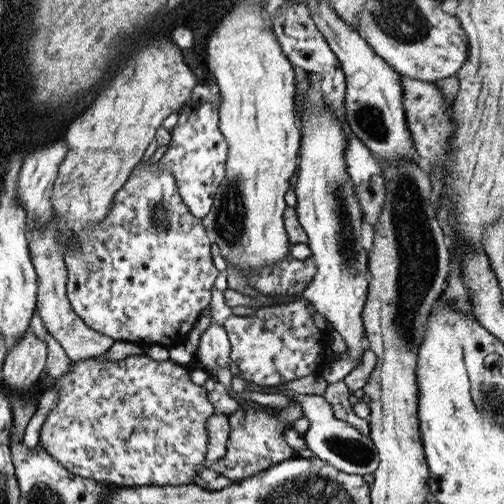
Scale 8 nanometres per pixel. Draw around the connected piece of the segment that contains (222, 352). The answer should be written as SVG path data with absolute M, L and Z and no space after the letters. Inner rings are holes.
M211 322L200 336L200 346L196 351L199 362L202 362L212 376L216 374L216 366L232 366L232 347L226 335L225 327Z

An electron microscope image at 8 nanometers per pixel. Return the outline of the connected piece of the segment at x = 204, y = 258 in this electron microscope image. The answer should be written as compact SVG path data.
M146 161L144 165L136 166L132 174L126 179L124 186L114 195L112 208L109 210L106 218L103 218L101 223L98 223L87 232L87 238L90 238L90 240L82 240L83 236L78 235L77 238L80 241L77 242L77 245L70 245L65 248L63 259L66 268L68 268L66 293L68 293L70 307L86 323L86 326L106 337L110 337L114 341L125 341L135 343L136 345L141 344L144 347L157 345L169 351L174 346L184 345L187 342L187 336L191 332L192 326L194 326L201 313L211 303L212 288L216 278L219 276L219 271L214 266L210 253L212 242L202 225L202 219L196 218L181 201L181 196L178 194L175 184L176 180L173 180L171 172L165 170L165 168L159 168L157 162L150 165Z

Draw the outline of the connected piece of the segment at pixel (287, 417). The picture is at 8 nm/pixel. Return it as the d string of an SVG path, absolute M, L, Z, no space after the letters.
M293 397L294 403L284 410L276 410L268 406L252 408L241 404L242 408L228 415L230 421L229 438L226 445L226 454L220 461L209 466L210 469L230 478L234 483L254 476L270 466L295 458L297 450L292 448L284 438L285 431L291 428L292 423L303 418L301 404Z

